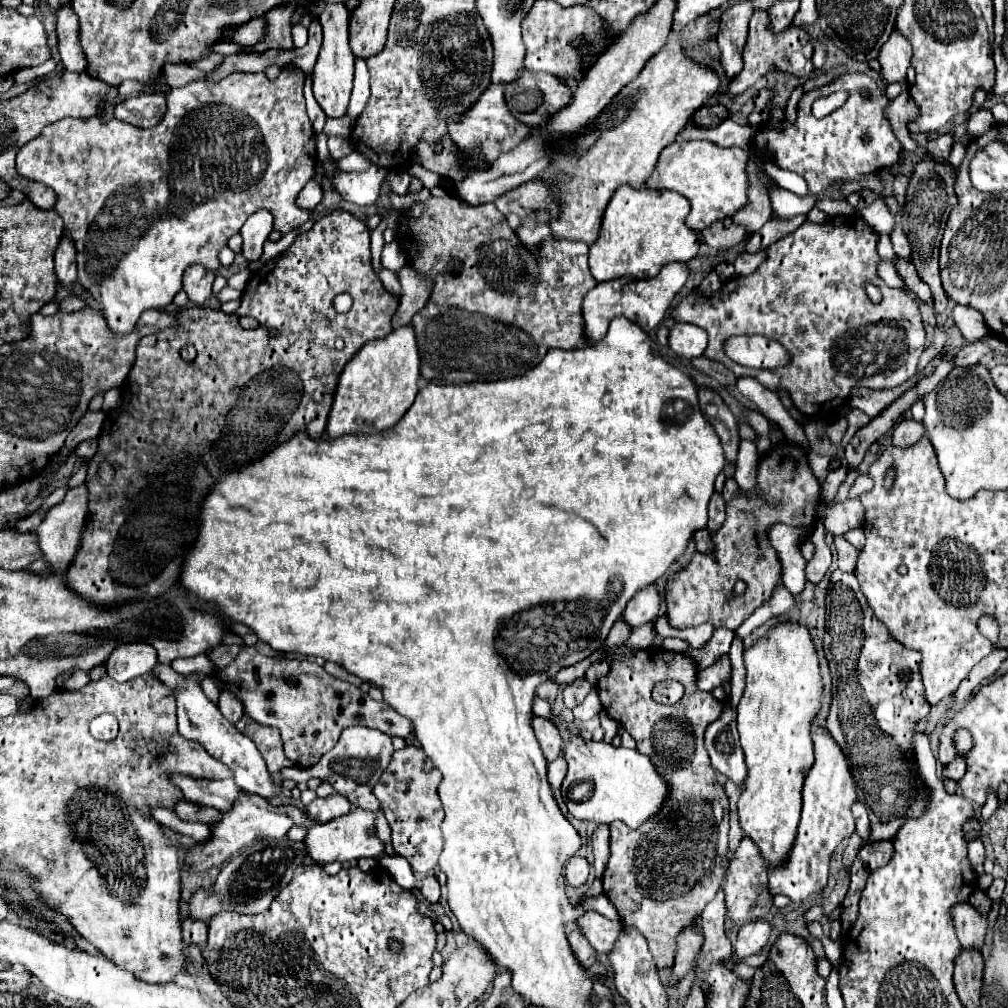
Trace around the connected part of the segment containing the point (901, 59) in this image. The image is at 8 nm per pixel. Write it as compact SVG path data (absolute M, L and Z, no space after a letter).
M894 32L890 40L882 46L878 56L878 62L882 64L882 76L888 82L904 82L910 58L912 58L910 42L906 40L906 36L900 36L900 32Z

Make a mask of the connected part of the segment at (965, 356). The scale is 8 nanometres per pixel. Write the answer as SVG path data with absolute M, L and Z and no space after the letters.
M978 342L974 346L966 346L960 354L954 356L954 360L956 360L956 366L972 366L986 354L992 354L992 348L988 344Z

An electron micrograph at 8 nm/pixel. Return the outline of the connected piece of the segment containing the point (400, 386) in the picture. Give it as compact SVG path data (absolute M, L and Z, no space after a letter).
M412 326L392 330L386 338L366 344L340 374L332 412L328 416L326 436L334 440L346 434L374 434L392 428L414 404L418 378L420 356Z

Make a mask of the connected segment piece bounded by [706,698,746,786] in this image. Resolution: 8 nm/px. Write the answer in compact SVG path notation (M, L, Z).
M728 698L720 718L706 728L706 750L718 772L738 786L746 782L746 760L736 730L736 712L730 708Z

